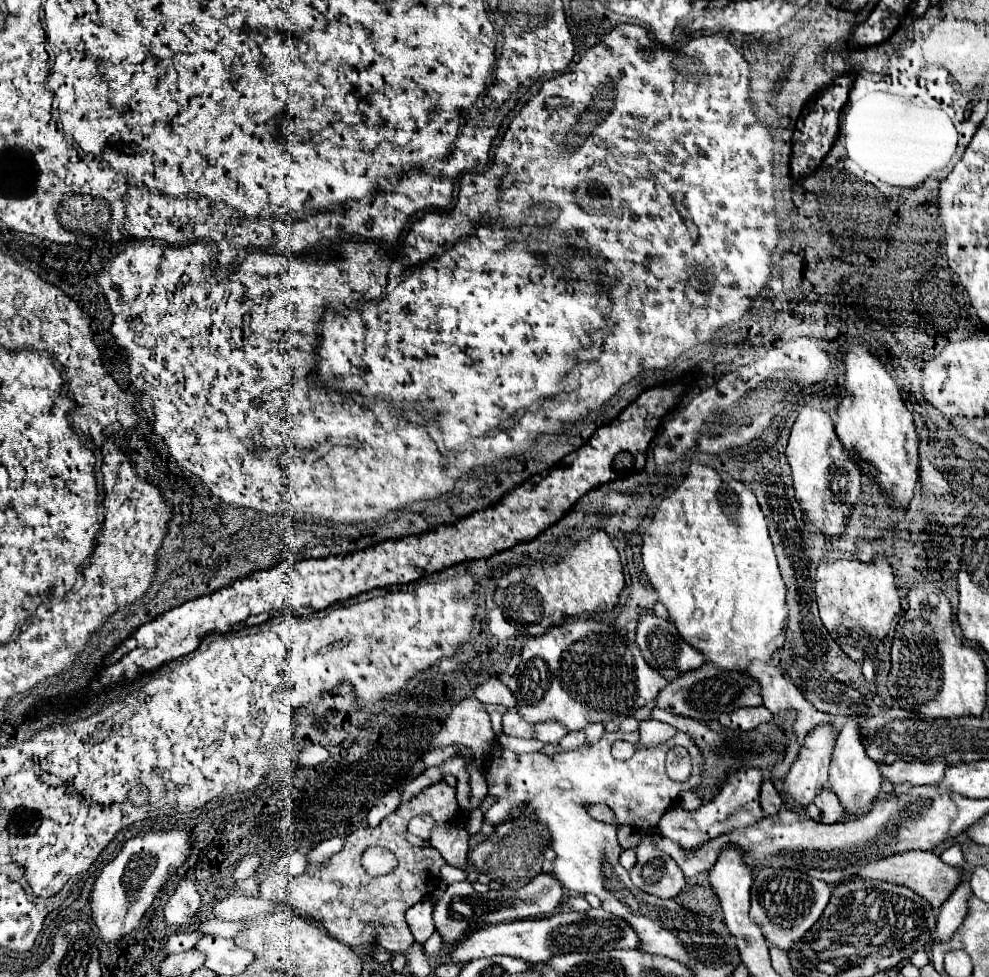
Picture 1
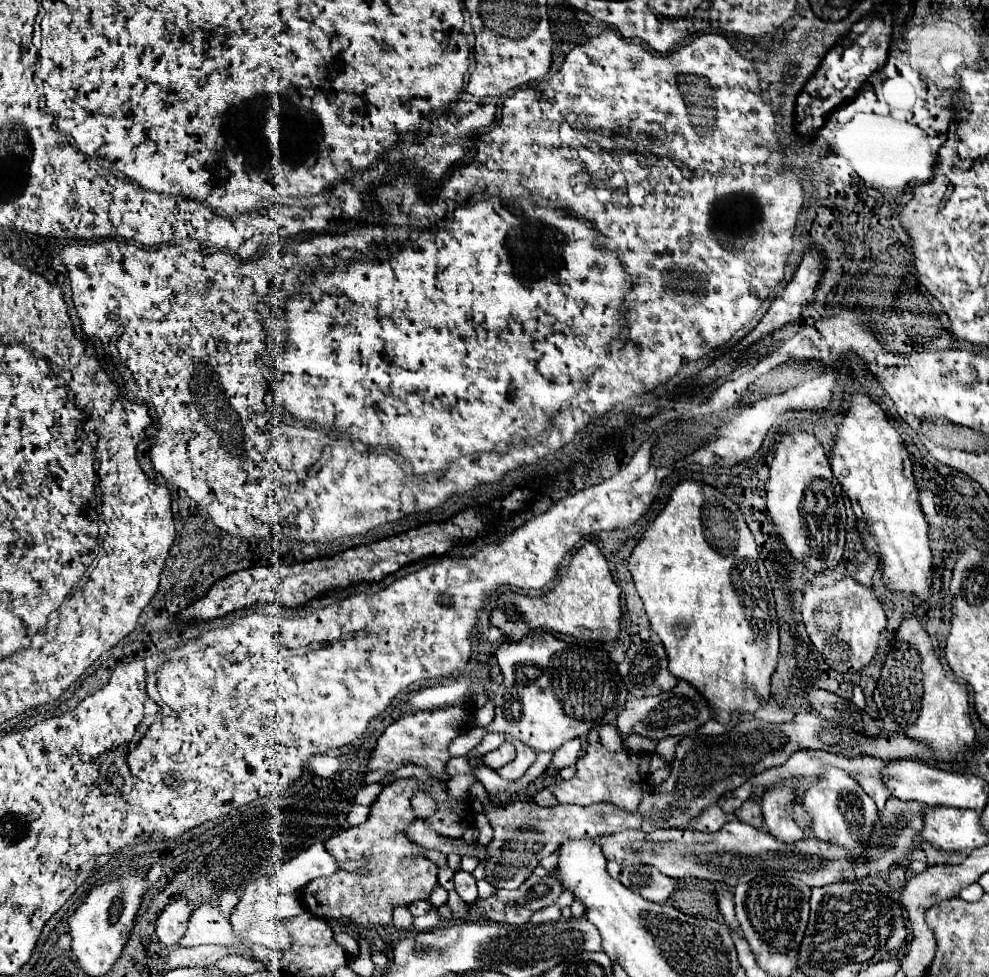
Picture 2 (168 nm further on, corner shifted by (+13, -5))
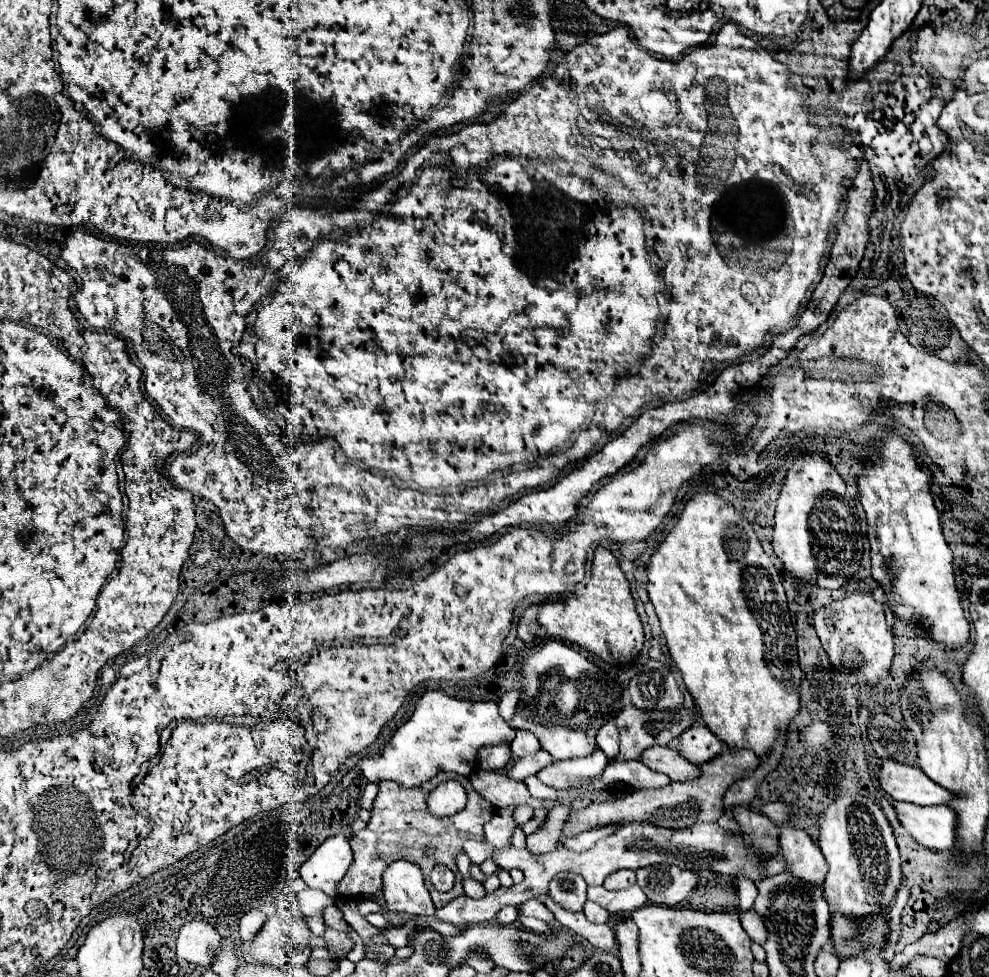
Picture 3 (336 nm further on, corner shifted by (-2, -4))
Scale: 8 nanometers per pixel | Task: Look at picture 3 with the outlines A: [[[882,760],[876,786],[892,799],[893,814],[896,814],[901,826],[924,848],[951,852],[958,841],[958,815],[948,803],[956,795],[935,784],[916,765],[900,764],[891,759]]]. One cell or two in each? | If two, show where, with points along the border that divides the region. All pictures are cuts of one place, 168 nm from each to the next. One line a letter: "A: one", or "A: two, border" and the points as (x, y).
A: two, border (892, 801), (900, 800), (918, 805), (947, 805)

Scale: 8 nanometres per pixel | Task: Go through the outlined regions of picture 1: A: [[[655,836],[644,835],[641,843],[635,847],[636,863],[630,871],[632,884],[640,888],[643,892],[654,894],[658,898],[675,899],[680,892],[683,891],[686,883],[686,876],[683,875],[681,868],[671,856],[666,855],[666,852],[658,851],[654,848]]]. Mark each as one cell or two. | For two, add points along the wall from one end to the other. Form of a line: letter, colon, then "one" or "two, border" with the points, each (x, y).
A: one

